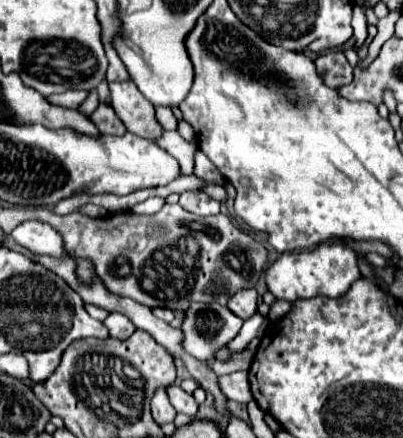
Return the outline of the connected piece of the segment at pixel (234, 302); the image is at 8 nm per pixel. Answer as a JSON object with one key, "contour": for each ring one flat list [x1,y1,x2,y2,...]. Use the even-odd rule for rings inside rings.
{"contour":[[255,288,239,290,237,294,233,294,233,298,229,298,229,304,227,306,241,320,251,318,257,312,257,292,255,292]]}

